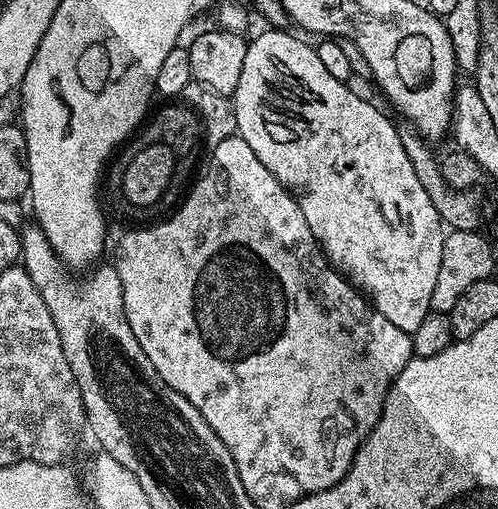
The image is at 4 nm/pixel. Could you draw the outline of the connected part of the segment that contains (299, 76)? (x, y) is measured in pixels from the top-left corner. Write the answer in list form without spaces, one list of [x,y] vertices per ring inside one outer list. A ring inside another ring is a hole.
[[[266,28],[263,34],[258,34],[253,39],[249,39],[244,56],[244,69],[240,72],[240,84],[236,84],[232,95],[232,101],[236,112],[236,124],[238,125],[237,137],[243,138],[256,152],[260,164],[280,180],[282,187],[292,195],[296,204],[300,204],[300,212],[304,212],[304,220],[308,220],[308,228],[312,228],[312,236],[317,240],[322,248],[322,253],[326,255],[327,262],[350,283],[351,286],[365,293],[371,306],[375,306],[396,328],[400,328],[404,333],[413,335],[416,328],[420,328],[424,316],[432,313],[432,291],[436,289],[436,275],[440,273],[440,252],[444,252],[444,223],[441,216],[436,212],[436,207],[432,200],[428,200],[428,192],[420,185],[420,179],[416,177],[416,172],[412,168],[412,163],[408,160],[408,152],[404,152],[404,144],[400,144],[398,135],[399,127],[390,123],[390,118],[386,114],[381,114],[370,102],[365,102],[360,95],[345,82],[336,80],[336,76],[331,76],[320,61],[317,49],[313,45],[309,46],[305,42],[305,37],[297,33],[288,34],[285,29]]]

